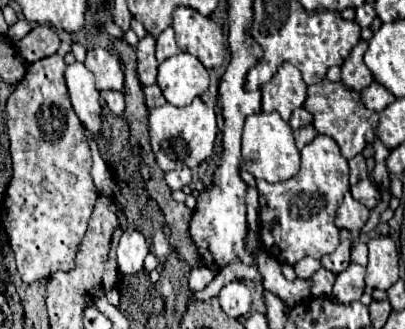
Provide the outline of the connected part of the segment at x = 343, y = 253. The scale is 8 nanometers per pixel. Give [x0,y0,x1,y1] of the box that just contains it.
[321,230,351,274]

